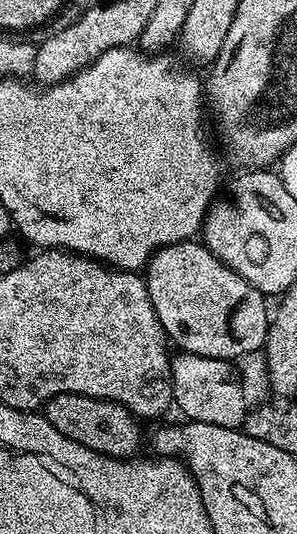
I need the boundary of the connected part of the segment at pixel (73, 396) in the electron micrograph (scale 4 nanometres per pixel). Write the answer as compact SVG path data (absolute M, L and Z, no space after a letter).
M61 393L53 397L45 404L45 414L49 425L57 429L57 433L65 433L69 441L77 441L77 445L85 445L85 449L93 449L102 455L108 455L114 459L130 459L138 456L139 446L145 443L145 431L139 428L140 420L131 414L127 407L122 407L120 403L110 403L107 399L98 399L88 395L78 395L77 393Z

